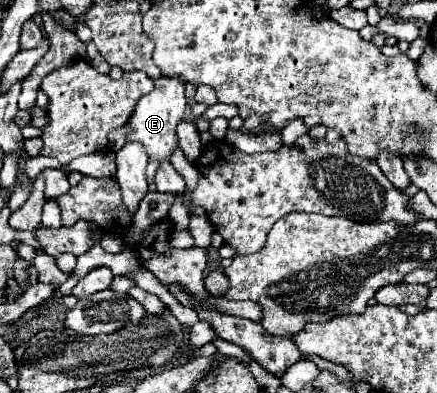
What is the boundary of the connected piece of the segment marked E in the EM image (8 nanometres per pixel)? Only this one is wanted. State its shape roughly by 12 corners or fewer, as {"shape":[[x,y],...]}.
{"shape":[[160,76],[130,116],[128,142],[170,158],[184,118],[180,78]]}

